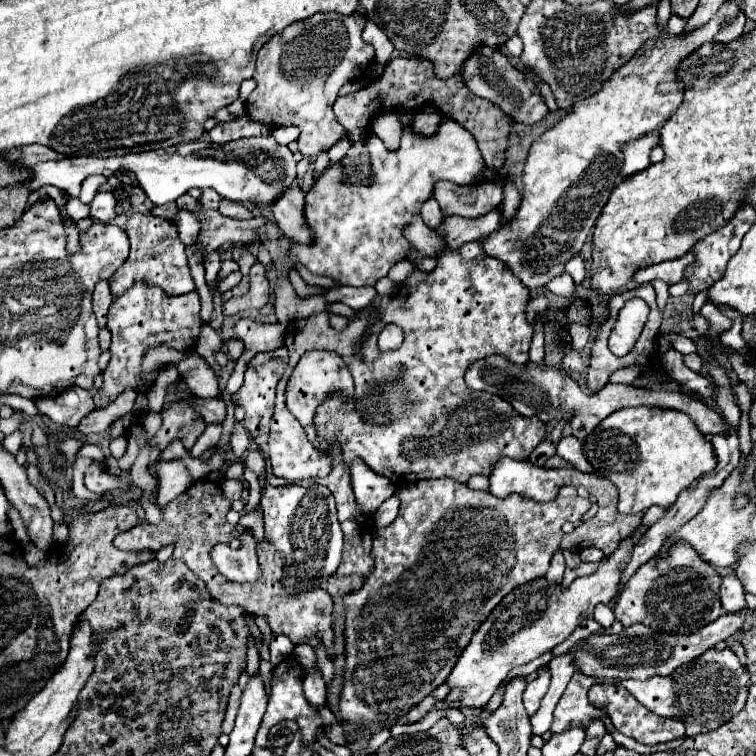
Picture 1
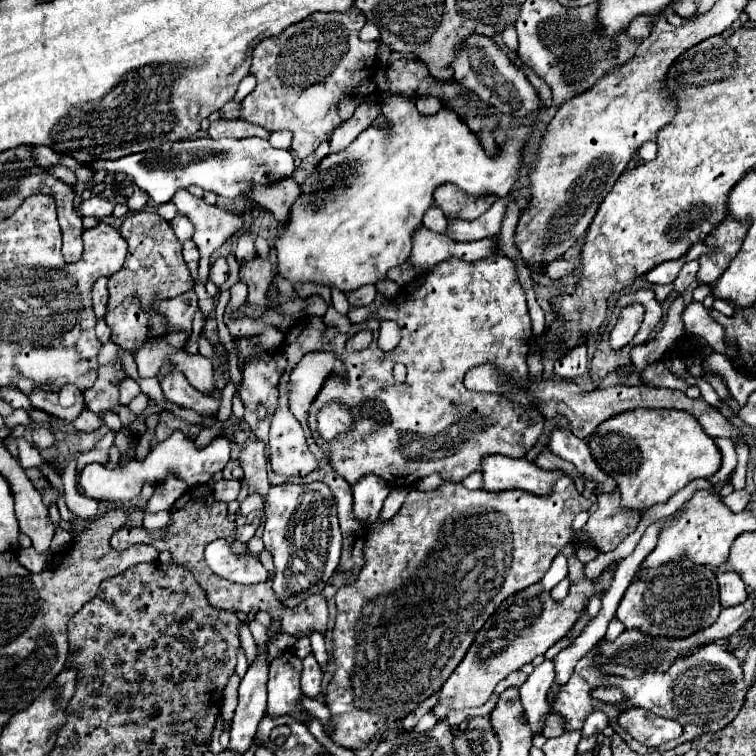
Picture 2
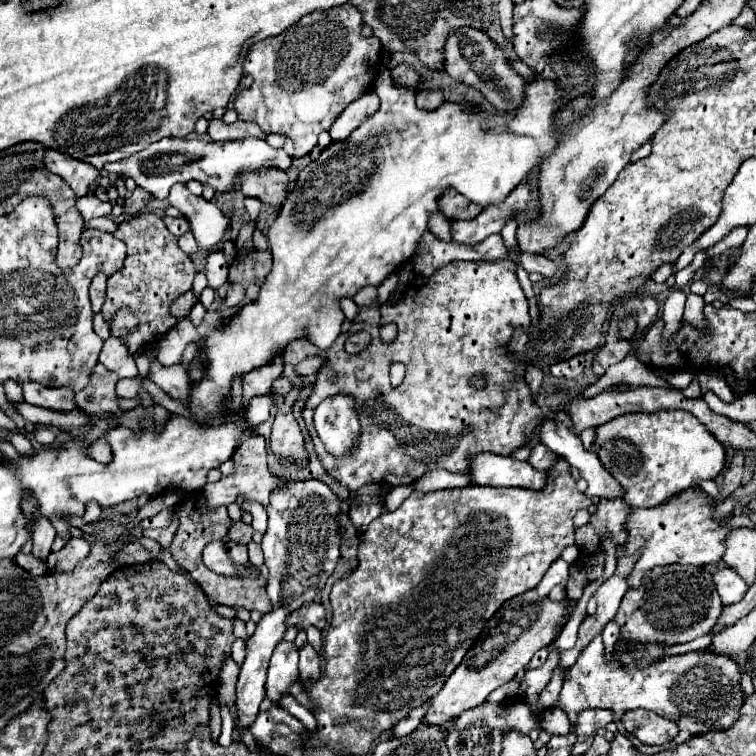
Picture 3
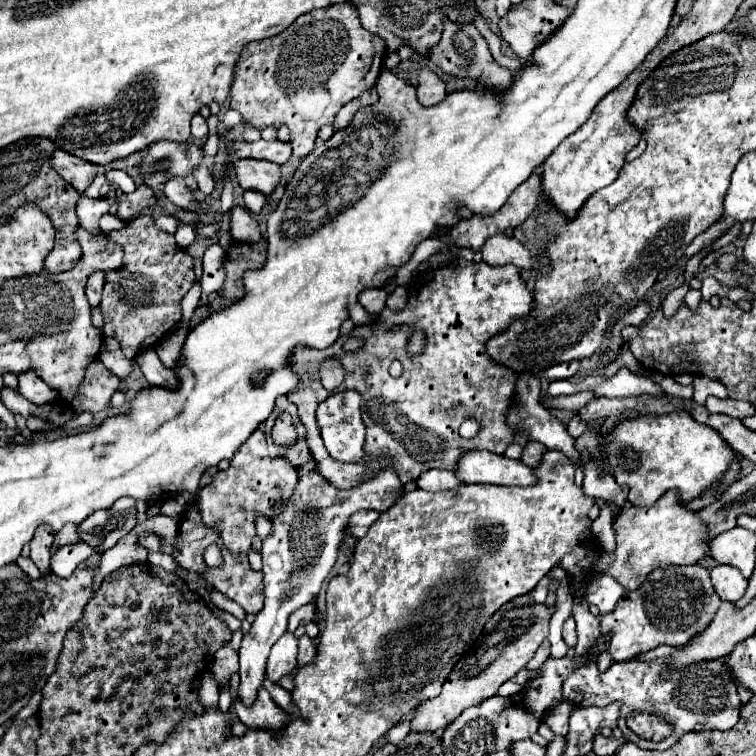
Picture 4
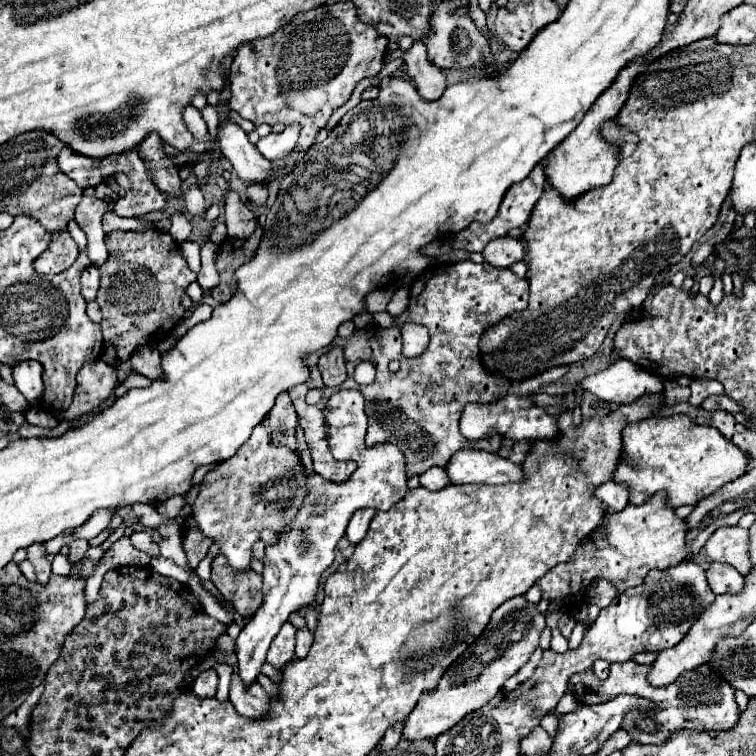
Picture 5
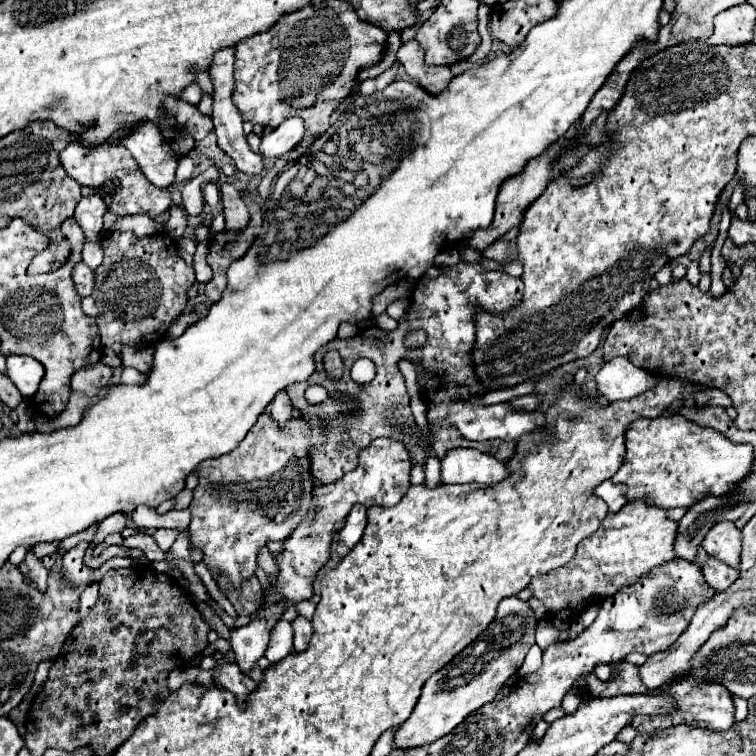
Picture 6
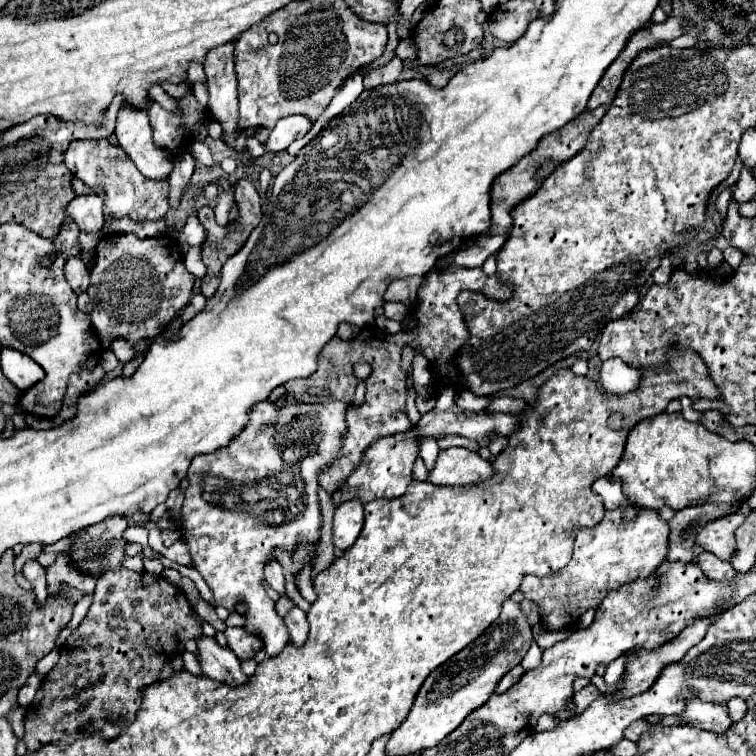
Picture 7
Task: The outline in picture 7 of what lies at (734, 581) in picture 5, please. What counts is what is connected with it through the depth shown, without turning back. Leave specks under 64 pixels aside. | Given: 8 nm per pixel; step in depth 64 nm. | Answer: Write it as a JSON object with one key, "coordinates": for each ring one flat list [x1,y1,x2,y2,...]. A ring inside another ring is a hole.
{"coordinates":[[702,552,698,554,698,566,706,572,706,576,710,576,712,580,730,580,734,578,736,570,732,568,730,562,716,558,712,552]]}

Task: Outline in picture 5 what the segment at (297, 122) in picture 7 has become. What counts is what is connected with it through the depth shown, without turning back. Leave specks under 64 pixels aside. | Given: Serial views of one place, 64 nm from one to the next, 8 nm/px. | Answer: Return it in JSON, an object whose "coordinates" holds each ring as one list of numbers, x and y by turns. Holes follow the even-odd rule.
{"coordinates":[[288,124,282,132,272,132,264,138,258,140,258,152,268,158,268,160,280,160,288,152,294,150,296,142,300,136,300,126,298,124]]}

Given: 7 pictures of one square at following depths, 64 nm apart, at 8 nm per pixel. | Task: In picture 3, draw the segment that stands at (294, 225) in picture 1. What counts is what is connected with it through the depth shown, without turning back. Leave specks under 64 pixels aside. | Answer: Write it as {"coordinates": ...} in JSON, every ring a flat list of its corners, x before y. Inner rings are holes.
{"coordinates":[[262,168,254,172,242,172,242,194,254,196,266,204,278,204,286,200,288,176,280,168]]}

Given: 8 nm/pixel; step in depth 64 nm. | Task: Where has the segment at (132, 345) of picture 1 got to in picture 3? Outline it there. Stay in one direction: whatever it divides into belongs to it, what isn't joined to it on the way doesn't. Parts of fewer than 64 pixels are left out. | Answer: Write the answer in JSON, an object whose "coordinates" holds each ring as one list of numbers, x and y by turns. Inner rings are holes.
{"coordinates":[[186,292,184,296,180,296,180,298,172,304,172,314,174,314,176,318,184,318,194,304,196,304,196,300,194,300,192,292],[120,310,112,320,112,336,122,338,128,332,128,328,134,328,134,326,136,326,136,318,128,310],[97,363,90,374,90,382,84,390,76,392,76,406,86,414,98,412,120,412,116,404,116,382,118,376]]}

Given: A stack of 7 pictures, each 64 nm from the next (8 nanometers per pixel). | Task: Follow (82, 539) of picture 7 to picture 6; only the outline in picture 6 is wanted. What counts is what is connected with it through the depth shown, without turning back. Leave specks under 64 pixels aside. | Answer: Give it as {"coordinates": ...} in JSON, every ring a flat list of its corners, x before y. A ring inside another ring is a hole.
{"coordinates":[[112,514,108,516,106,520,102,520,96,528,96,534,94,534,94,544,98,546,100,542,104,542,106,536,110,534,116,534,116,532,122,532,126,528,126,516,124,514]]}

